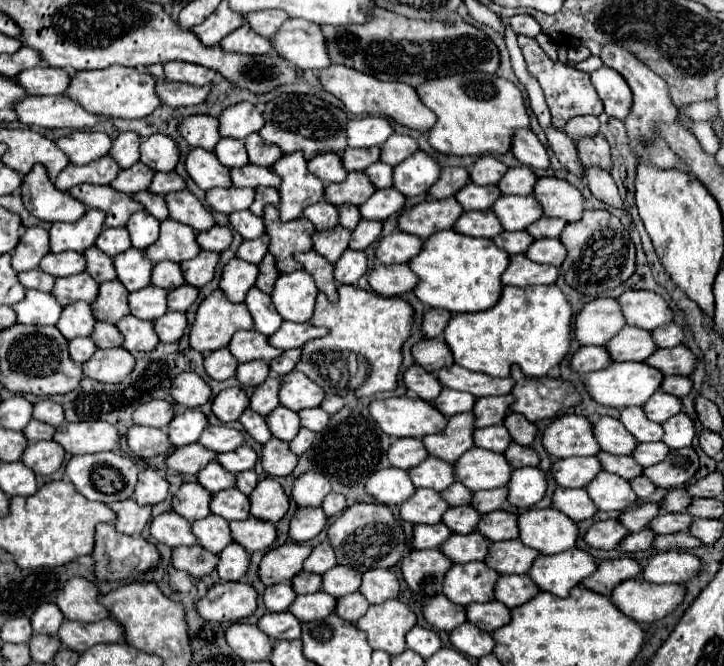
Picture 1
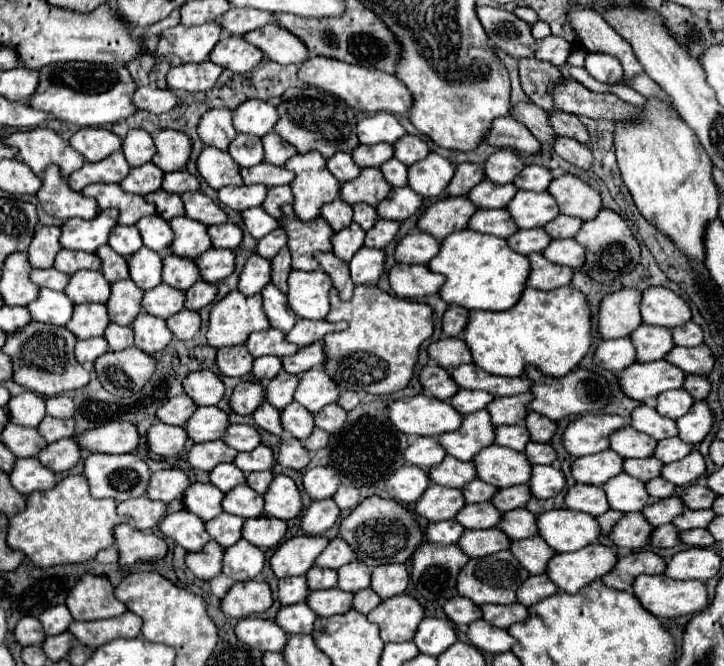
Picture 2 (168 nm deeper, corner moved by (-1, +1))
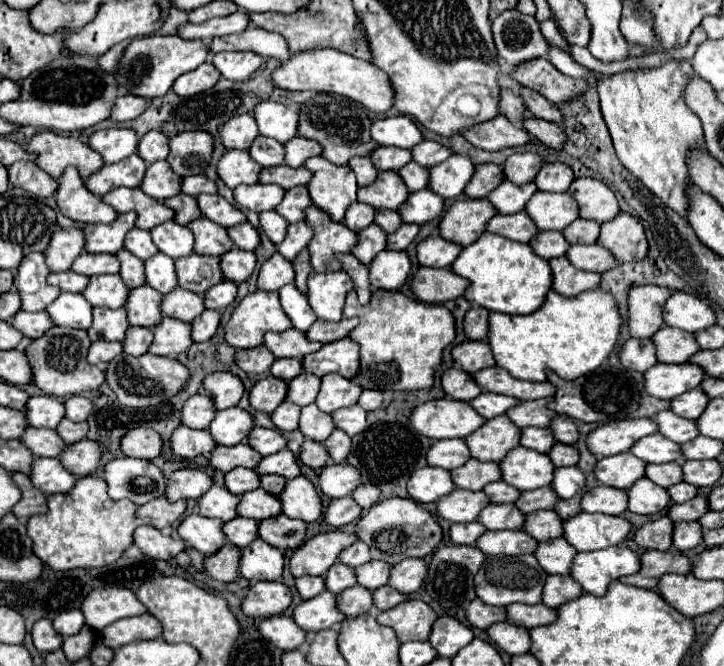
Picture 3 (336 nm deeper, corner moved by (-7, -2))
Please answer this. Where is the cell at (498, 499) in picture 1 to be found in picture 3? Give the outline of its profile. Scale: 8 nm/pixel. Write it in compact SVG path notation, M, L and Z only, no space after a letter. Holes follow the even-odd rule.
M546 486L546 488L522 492L520 498L514 504L522 514L530 514L530 512L536 512L536 510L552 510L556 502L558 502L558 496L554 494L552 488Z

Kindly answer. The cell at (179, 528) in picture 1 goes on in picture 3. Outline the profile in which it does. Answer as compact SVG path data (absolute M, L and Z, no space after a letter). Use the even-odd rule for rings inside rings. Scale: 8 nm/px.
M190 514L184 518L176 530L184 542L202 554L214 554L224 544L222 522L216 518L204 518L200 514Z

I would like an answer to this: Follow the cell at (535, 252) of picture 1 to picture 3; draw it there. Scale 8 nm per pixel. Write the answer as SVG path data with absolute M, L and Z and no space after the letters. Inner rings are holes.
M600 244L570 246L570 250L566 252L566 258L570 260L572 266L586 272L604 272L614 264L614 256Z

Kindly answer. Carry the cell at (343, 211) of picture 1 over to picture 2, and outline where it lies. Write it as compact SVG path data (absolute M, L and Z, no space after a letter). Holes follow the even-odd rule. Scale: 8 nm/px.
M358 203L354 205L354 221L358 225L362 225L364 231L372 229L374 223L378 221L378 211L372 207L372 205L366 205L366 203Z

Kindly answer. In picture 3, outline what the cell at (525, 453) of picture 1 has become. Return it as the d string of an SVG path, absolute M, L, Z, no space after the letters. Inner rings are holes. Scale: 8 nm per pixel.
M556 442L552 446L548 456L554 466L576 466L576 462L578 462L578 450L568 444L560 444L560 442Z

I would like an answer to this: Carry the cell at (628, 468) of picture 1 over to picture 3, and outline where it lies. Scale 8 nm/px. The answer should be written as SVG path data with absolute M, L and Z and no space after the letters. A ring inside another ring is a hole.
M676 462L668 464L648 464L646 466L646 478L656 482L680 482L682 480L682 468Z

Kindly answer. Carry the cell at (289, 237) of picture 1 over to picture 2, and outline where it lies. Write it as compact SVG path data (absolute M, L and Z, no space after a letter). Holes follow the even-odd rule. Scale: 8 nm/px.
M284 205L284 219L282 225L286 225L286 231L290 233L288 249L292 253L292 269L302 271L316 271L320 269L318 261L314 259L316 251L332 251L332 235L334 229L328 225L324 217L312 219L312 221L300 221L294 215L292 205Z

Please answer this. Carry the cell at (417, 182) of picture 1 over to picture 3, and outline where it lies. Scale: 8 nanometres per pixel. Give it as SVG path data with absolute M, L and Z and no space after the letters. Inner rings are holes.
M452 154L448 160L432 166L428 188L442 198L454 198L462 194L464 186L474 174L474 164L466 156Z

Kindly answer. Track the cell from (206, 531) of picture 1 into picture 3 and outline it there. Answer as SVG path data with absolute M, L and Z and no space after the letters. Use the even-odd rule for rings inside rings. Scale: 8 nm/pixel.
M236 516L234 520L224 522L222 530L224 530L226 540L232 542L232 544L236 544L238 548L244 548L244 546L248 546L252 540L258 538L258 522L252 520L252 518Z

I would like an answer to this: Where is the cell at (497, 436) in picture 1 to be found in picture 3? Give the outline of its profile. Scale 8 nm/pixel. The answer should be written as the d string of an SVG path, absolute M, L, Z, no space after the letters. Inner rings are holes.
M524 428L522 436L520 436L520 444L524 448L546 454L554 444L554 436L548 428Z

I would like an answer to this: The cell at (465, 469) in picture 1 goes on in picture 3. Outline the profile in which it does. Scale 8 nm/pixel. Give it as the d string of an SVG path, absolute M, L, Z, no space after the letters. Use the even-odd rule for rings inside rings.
M524 446L512 448L512 452L508 452L508 456L498 462L498 466L502 480L520 492L550 486L554 474L554 464L546 454L528 450Z

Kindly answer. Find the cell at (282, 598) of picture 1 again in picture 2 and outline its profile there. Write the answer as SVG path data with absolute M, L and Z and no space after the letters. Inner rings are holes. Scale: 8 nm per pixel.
M298 575L298 577L284 577L280 579L278 585L278 599L282 605L294 605L300 603L308 597L310 589L306 583L306 575Z

